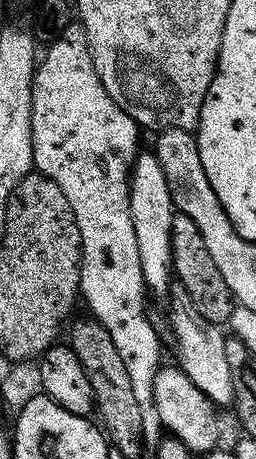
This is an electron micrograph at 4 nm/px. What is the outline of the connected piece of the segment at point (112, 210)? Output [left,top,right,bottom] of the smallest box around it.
[31,22,161,441]

